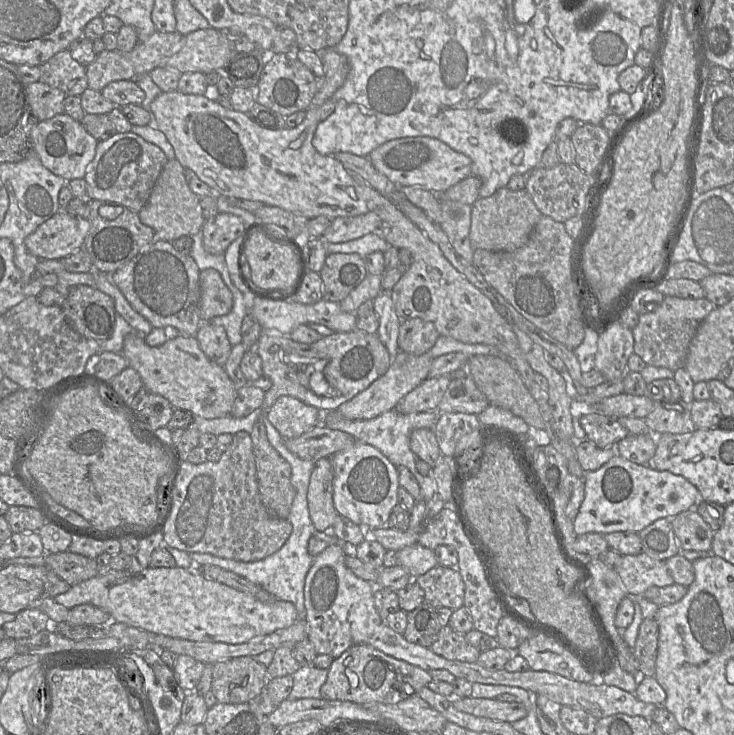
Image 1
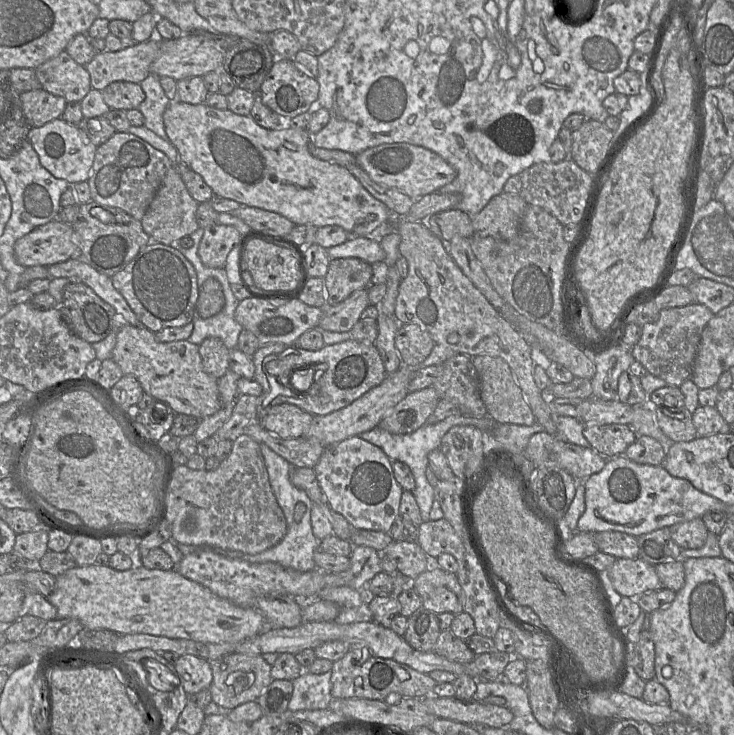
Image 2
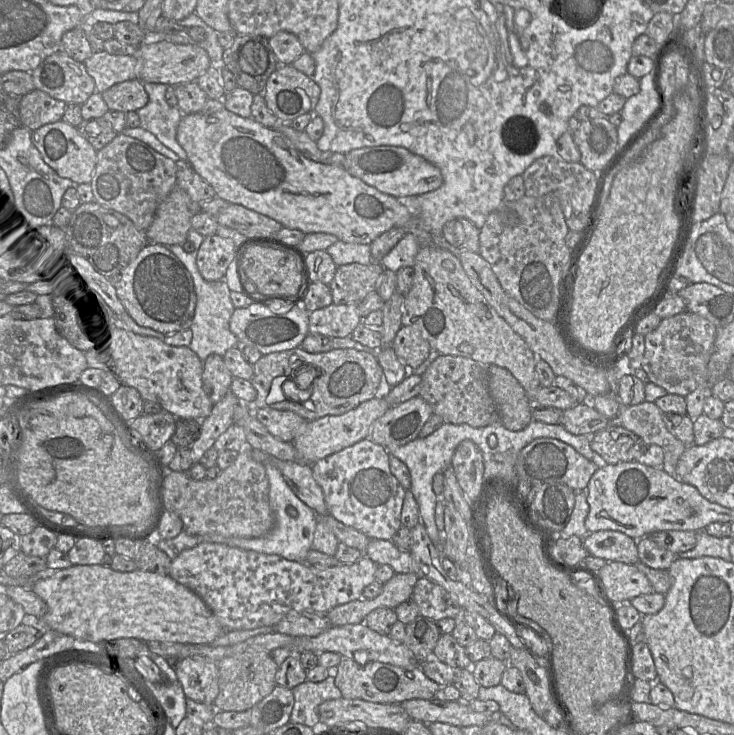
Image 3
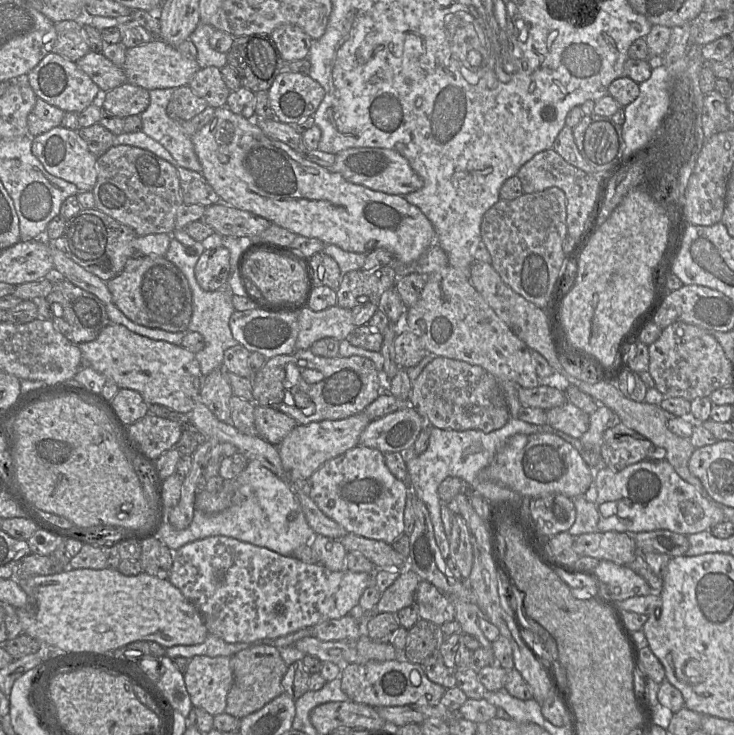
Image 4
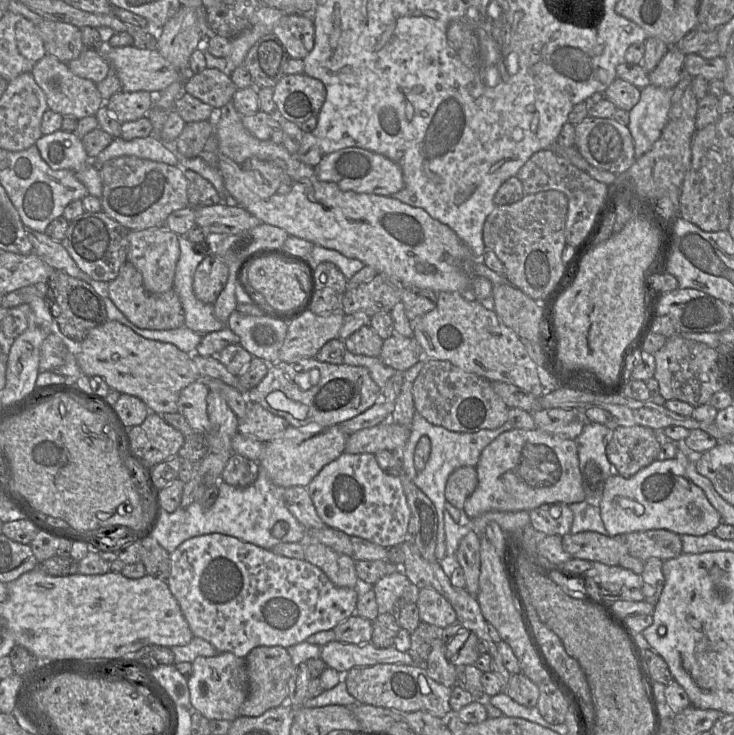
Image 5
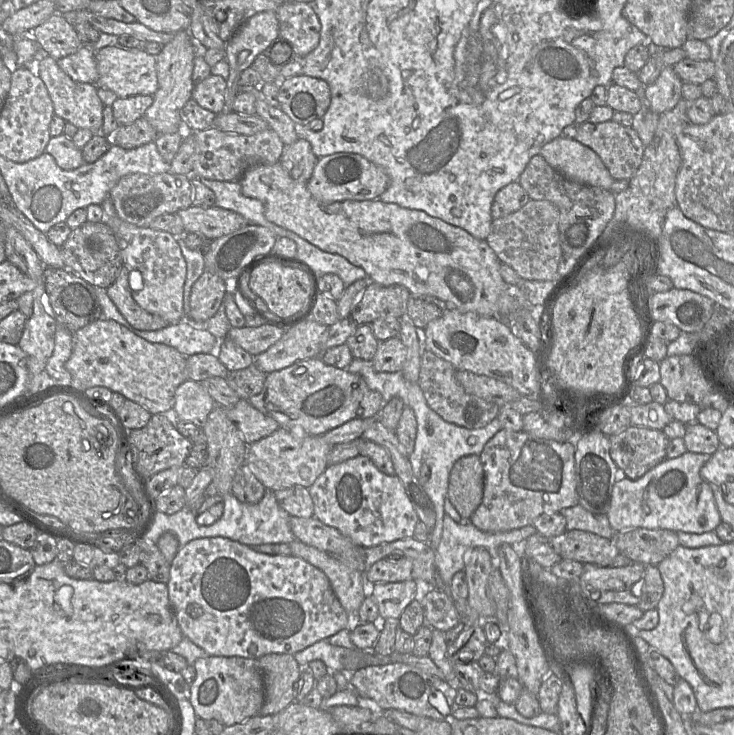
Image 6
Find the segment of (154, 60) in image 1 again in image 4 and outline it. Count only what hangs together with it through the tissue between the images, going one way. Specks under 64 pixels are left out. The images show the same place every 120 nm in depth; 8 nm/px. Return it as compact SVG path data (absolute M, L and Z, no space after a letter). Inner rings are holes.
M89 51L76 64L103 93L126 82L123 68L113 64L102 53Z

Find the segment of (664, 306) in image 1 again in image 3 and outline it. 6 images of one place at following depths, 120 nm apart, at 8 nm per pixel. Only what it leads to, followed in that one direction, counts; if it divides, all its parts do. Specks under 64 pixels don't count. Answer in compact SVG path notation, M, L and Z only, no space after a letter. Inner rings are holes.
M687 310L664 318L656 329L644 336L645 351L640 366L650 382L667 393L685 397L696 389L706 389L707 364L716 332L717 327L712 322Z

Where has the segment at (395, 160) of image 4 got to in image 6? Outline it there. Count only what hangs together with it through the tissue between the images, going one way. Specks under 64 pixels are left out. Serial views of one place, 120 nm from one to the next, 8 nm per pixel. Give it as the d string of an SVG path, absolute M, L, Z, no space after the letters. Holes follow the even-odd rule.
M335 153L318 159L307 182L311 195L322 203L375 200L388 188L389 176L379 166L356 153Z

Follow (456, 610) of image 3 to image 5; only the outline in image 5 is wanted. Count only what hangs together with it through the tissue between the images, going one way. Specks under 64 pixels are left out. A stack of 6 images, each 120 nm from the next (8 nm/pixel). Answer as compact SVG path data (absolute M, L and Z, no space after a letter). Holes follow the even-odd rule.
M432 588L418 590L416 605L420 622L445 628L457 622L457 615L451 604Z

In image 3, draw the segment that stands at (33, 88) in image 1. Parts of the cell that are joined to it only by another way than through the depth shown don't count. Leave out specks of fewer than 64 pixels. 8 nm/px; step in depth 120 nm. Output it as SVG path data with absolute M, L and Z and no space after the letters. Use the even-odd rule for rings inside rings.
M35 89L19 98L19 126L35 131L62 120L66 106L65 102Z

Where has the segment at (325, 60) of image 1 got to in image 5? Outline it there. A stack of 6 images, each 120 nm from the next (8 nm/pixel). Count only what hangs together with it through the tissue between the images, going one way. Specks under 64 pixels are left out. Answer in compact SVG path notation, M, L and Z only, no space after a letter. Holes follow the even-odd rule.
M232 101L220 108L221 117L214 128L214 134L218 139L218 165L217 168L222 175L226 191L236 200L237 206L242 207L250 214L259 219L260 223L270 224L285 230L290 236L310 241L327 249L337 250L351 259L358 259L364 265L374 268L377 273L384 273L402 282L403 286L414 286L439 292L458 292L469 300L476 300L471 292L473 276L474 256L471 250L460 240L456 233L447 225L432 218L424 209L413 207L403 203L391 196L381 196L368 193L356 193L354 191L343 191L334 182L325 182L318 179L315 169L301 162L295 155L291 154L282 144L271 141L260 140L254 137L243 125L242 116L235 109Z

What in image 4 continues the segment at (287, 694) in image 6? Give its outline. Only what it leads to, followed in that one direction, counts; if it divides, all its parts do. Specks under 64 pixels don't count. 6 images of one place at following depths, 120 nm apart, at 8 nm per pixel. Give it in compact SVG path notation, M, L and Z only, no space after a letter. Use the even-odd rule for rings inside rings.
M253 643L230 659L234 682L227 694L225 713L242 719L252 714L284 692L282 678L288 666L282 659L279 649L270 644Z

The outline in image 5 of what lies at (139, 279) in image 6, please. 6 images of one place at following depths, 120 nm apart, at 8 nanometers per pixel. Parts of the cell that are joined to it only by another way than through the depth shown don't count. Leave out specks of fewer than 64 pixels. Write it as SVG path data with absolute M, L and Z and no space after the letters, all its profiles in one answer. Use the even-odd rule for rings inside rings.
M166 227L130 231L128 235L128 260L142 274L144 288L154 294L174 288L176 265L180 256L178 235Z

